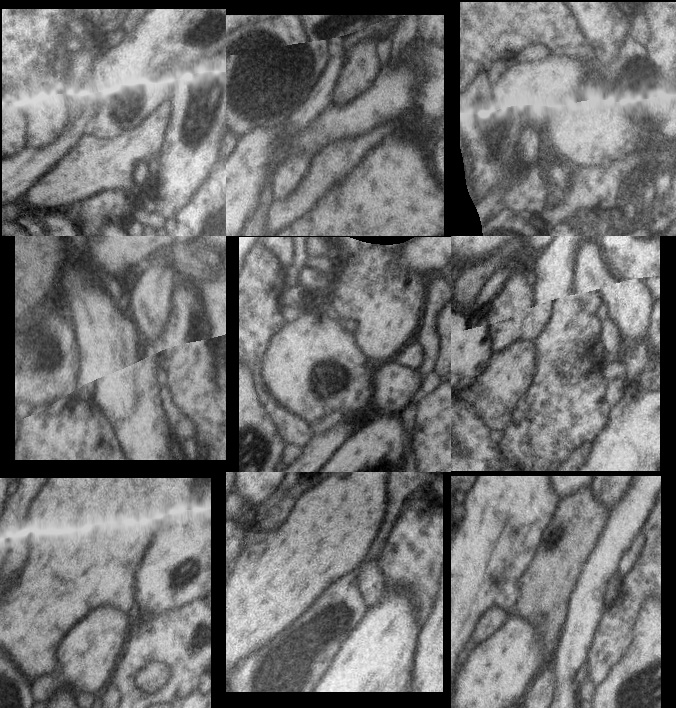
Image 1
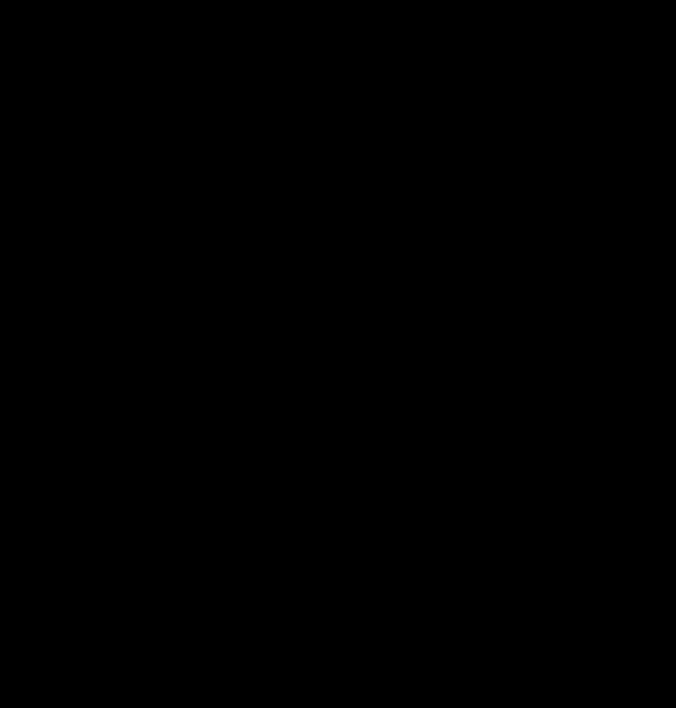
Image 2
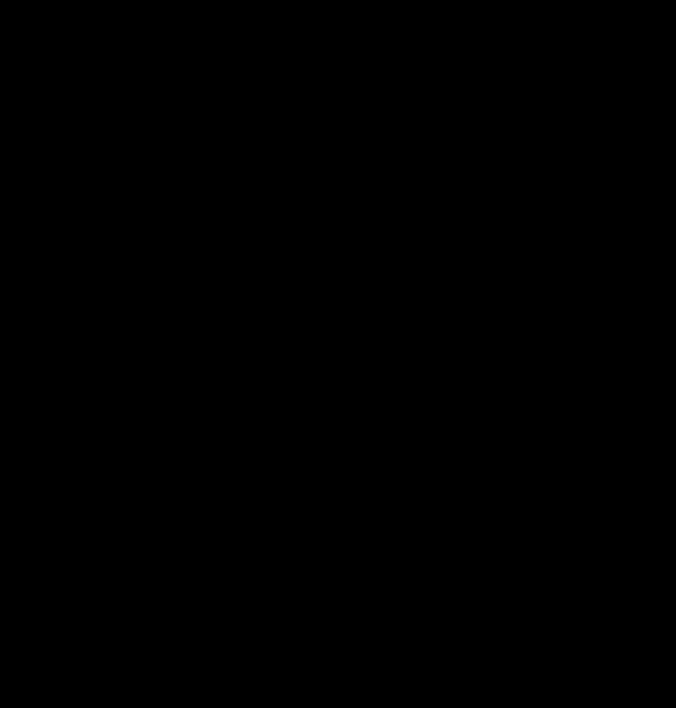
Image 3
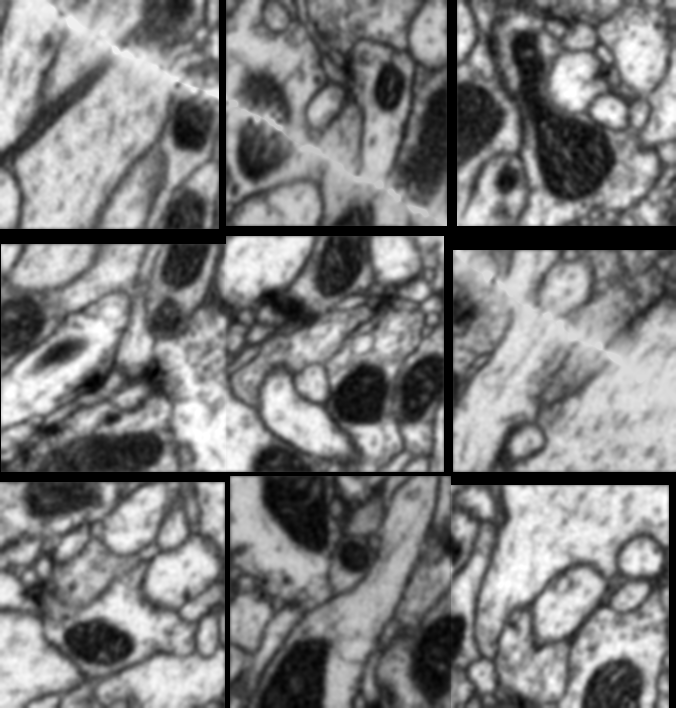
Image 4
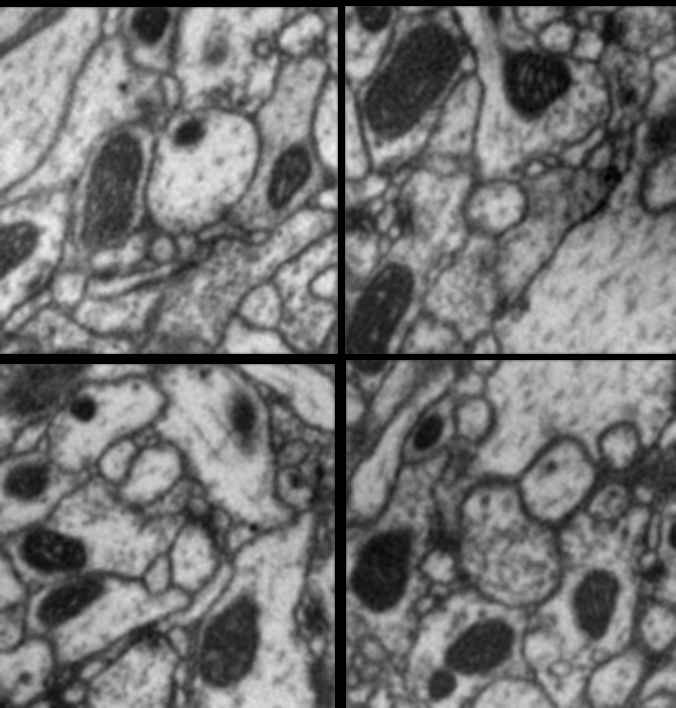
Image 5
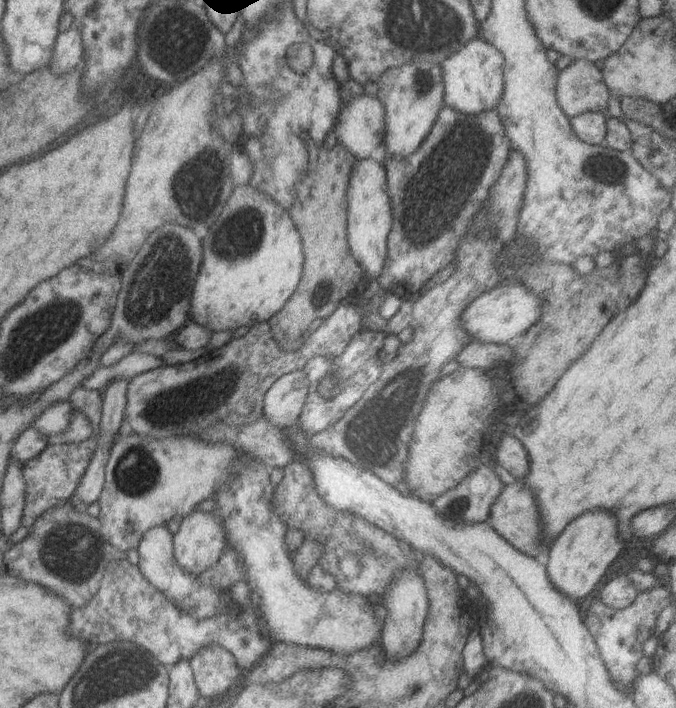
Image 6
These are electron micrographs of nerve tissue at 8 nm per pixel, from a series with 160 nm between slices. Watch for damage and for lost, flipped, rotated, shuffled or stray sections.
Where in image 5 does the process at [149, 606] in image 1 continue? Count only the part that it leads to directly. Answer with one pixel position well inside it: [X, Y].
[620, 446]

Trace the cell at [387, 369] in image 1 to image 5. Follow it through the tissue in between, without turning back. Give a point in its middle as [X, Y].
[558, 38]

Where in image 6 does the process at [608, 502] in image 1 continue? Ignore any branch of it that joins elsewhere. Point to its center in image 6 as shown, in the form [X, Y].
[474, 78]

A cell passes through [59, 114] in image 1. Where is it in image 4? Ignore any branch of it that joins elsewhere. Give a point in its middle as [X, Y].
[245, 616]

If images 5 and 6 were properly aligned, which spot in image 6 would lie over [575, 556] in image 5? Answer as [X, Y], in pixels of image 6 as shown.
[587, 641]

